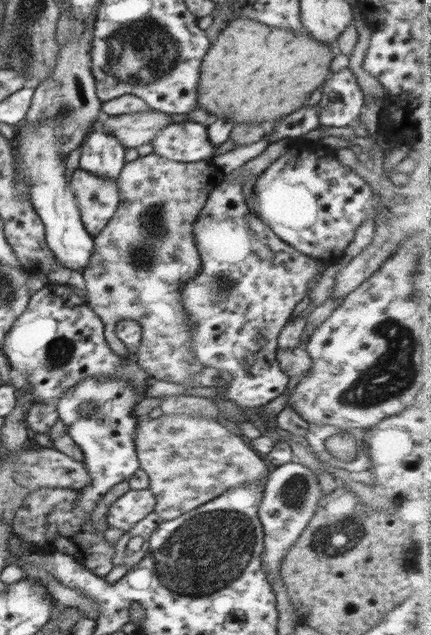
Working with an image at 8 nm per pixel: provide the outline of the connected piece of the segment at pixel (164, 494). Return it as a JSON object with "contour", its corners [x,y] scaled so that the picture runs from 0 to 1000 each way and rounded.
{"contour":[[[336,652],[320,660],[316,717],[325,739],[346,748],[343,770],[362,787],[357,805],[378,820],[411,817],[536,769],[622,753],[619,728],[545,679],[517,672],[517,660],[492,661],[466,652],[378,652],[362,660]]]}

